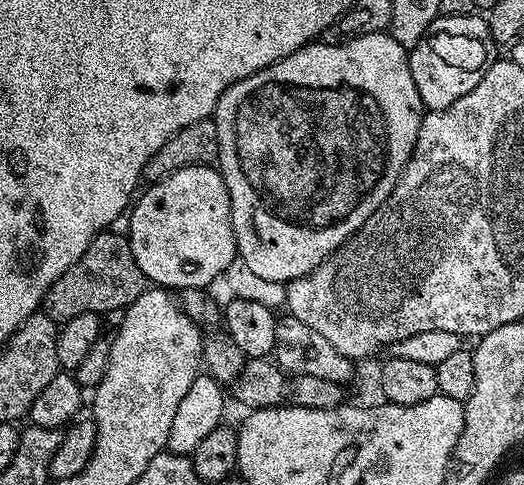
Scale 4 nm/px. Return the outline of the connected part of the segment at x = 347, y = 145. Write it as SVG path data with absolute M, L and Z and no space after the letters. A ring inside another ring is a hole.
M372 34L359 36L350 42L332 46L320 40L291 52L283 60L239 80L219 100L213 109L213 123L219 132L219 156L217 162L222 180L229 189L231 200L231 216L233 217L233 235L237 241L237 252L247 262L251 271L263 280L288 284L299 276L310 274L317 265L331 252L338 250L358 230L359 227L391 196L391 188L399 180L411 152L415 148L415 136L419 136L419 124L423 107L419 88L415 88L415 80L411 76L409 56L406 47L400 46L393 35Z

